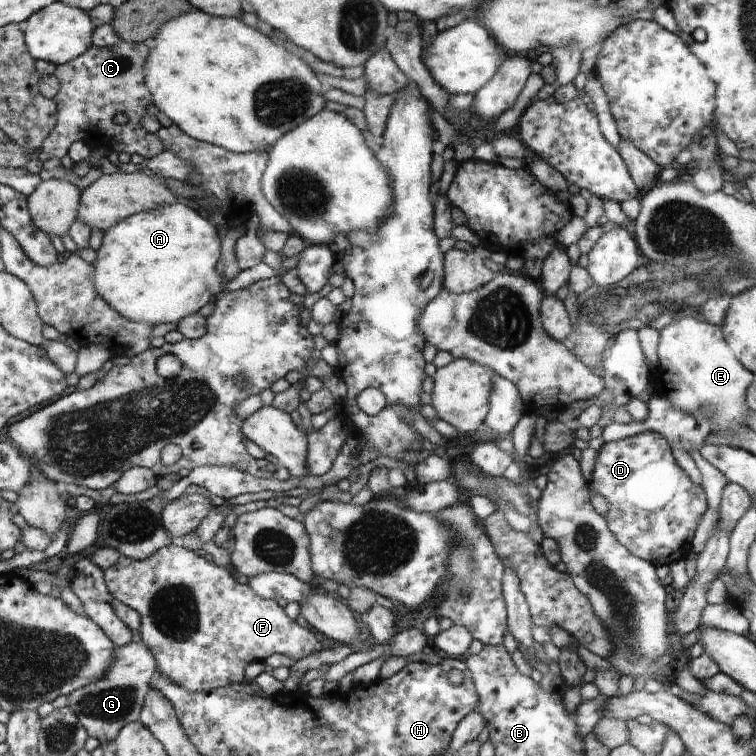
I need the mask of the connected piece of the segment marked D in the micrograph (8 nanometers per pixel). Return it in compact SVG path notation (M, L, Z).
M642 432L605 442L598 450L590 490L594 490L594 494L602 496L608 502L608 512L604 517L613 534L634 555L653 563L660 572L667 570L676 560L688 558L686 552L692 552L692 538L696 538L697 527L709 508L705 490L702 490L702 486L696 486L674 458L666 438L656 432Z

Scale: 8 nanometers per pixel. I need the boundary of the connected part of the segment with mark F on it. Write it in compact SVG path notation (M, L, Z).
M176 543L162 548L148 560L124 555L116 566L105 570L105 576L117 600L132 606L142 615L142 640L156 656L159 673L172 678L190 692L212 692L241 682L248 664L265 661L274 654L288 656L293 663L322 650L316 634L290 620L277 600L262 598L250 585L238 584L226 568L206 561L203 553Z

